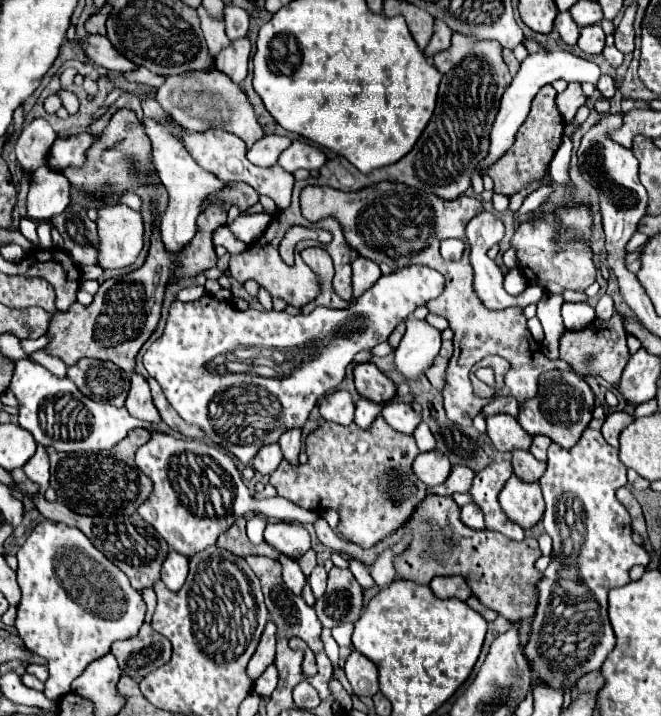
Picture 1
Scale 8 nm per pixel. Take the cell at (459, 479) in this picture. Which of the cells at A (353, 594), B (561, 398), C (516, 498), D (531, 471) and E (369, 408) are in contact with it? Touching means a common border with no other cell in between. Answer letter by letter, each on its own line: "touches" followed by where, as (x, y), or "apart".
A: apart
B: apart
C: apart
D: apart
E: apart

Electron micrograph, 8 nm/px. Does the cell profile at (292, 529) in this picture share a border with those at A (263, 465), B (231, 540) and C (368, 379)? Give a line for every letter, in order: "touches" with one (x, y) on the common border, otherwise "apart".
A: apart
B: touches (273, 546)
C: apart

